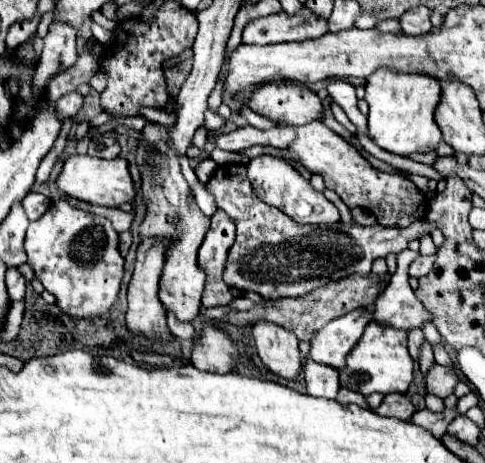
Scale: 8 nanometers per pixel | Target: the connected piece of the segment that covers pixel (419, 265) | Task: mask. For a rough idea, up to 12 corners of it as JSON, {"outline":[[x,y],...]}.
{"outline":[[418,256],[408,274],[422,278],[434,266],[436,256]]}

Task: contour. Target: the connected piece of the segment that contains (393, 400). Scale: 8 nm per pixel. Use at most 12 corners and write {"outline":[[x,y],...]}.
{"outline":[[388,394],[380,416],[410,420],[416,408],[404,394]]}

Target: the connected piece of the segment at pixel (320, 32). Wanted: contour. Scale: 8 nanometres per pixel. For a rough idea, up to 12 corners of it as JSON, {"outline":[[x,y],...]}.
{"outline":[[302,6],[246,24],[242,42],[320,38],[328,20]]}

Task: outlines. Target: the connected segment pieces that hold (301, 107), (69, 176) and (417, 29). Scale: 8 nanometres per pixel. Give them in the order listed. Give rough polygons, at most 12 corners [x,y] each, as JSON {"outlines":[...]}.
{"outlines":[[[294,80],[260,84],[248,106],[276,124],[324,118],[318,94]],[[72,156],[58,176],[70,198],[118,208],[132,202],[124,158]],[[416,6],[400,16],[402,32],[418,36],[430,32],[430,10]]]}

